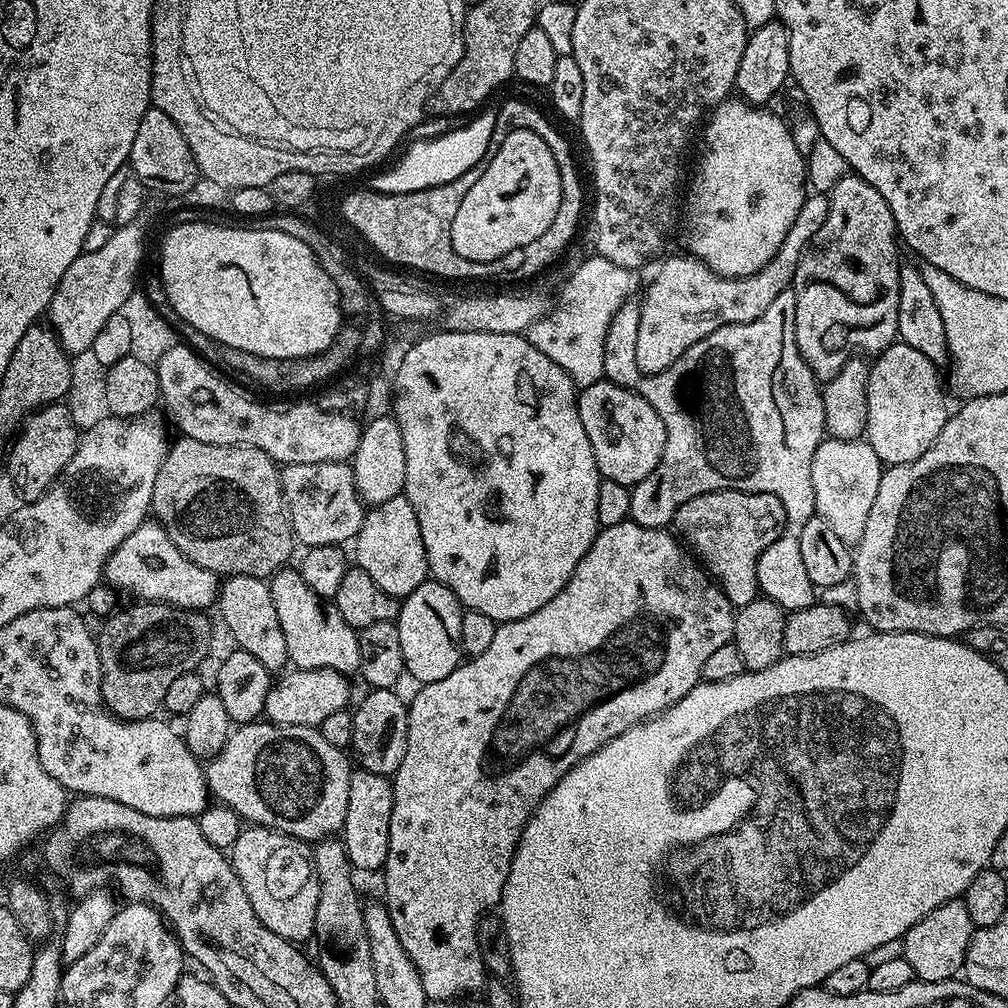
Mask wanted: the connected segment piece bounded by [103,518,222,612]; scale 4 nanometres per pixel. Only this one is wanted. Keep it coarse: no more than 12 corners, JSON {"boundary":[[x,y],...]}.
{"boundary":[[152,518],[114,554],[103,579],[137,601],[191,612],[222,583],[190,562]]}

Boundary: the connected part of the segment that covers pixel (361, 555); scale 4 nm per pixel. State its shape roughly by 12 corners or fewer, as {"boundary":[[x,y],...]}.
{"boundary":[[402,494],[365,511],[355,563],[403,598],[429,579]]}

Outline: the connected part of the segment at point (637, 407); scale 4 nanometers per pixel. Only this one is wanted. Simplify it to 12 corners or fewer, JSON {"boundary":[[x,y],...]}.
{"boundary":[[602,379],[576,409],[603,479],[634,486],[666,428],[646,398]]}

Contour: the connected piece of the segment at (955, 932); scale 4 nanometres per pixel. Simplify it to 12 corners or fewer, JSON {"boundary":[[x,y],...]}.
{"boundary":[[963,899],[914,922],[904,957],[920,982],[963,969],[974,925]]}

